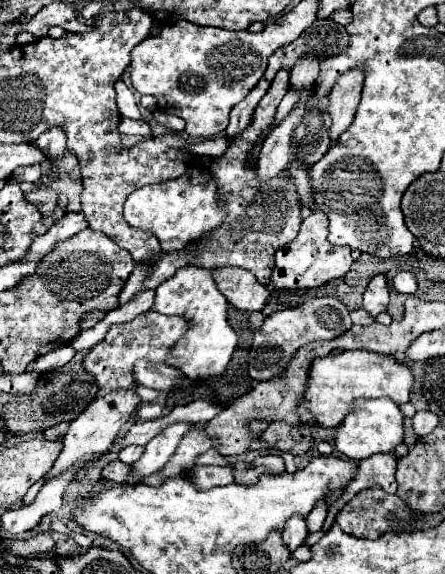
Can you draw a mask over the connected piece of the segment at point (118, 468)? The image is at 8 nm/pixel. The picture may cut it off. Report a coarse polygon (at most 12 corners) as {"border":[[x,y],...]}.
{"border":[[113,460],[103,468],[103,478],[125,484],[129,464]]}

